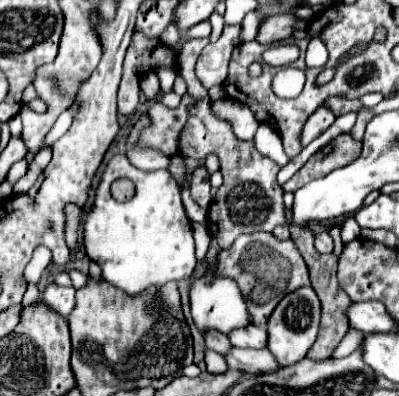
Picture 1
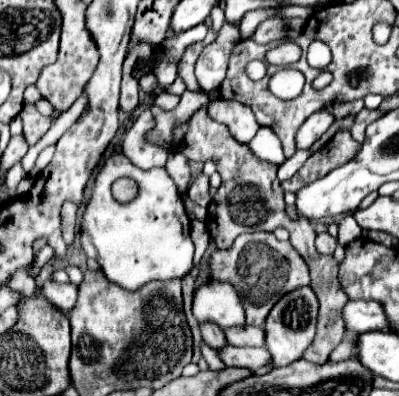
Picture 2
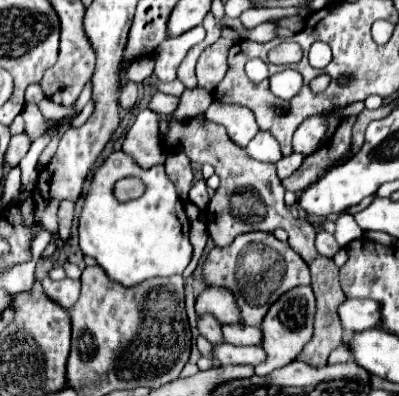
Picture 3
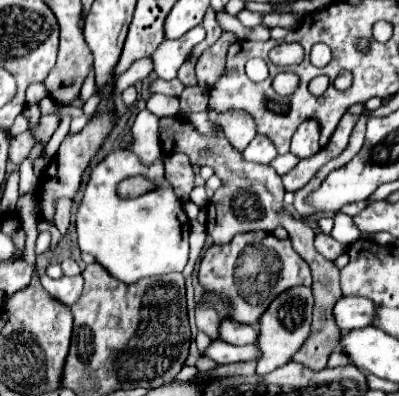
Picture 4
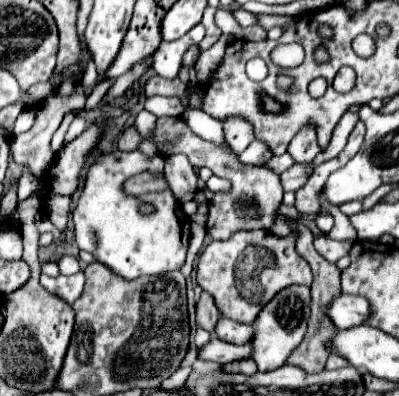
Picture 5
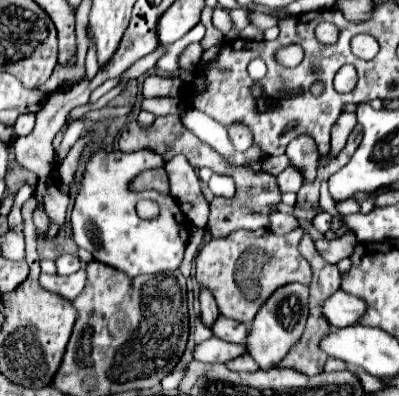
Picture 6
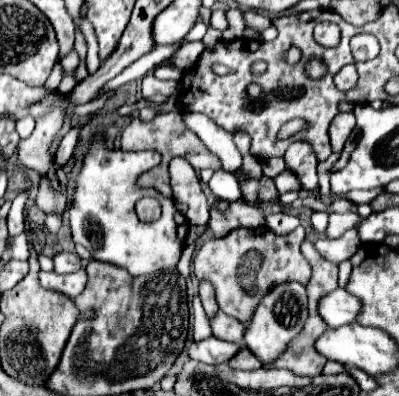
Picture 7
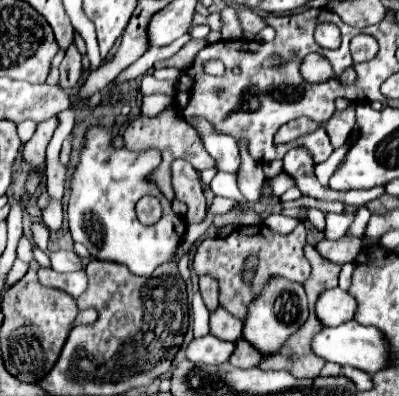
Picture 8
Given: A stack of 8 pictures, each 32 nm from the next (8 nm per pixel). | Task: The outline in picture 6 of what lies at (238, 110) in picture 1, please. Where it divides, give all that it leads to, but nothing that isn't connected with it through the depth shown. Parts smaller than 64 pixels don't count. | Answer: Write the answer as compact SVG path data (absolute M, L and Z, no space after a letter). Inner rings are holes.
M238 124L236 128L228 128L228 134L238 152L246 152L252 146L252 134L248 132L248 128L240 128Z

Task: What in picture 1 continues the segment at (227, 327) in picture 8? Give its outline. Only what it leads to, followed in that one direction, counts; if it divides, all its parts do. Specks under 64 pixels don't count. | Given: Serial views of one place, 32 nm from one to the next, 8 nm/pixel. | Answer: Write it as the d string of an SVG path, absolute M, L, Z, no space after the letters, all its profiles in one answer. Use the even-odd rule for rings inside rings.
M266 326L236 328L234 332L228 334L228 340L232 346L238 346L238 348L264 348L268 342Z

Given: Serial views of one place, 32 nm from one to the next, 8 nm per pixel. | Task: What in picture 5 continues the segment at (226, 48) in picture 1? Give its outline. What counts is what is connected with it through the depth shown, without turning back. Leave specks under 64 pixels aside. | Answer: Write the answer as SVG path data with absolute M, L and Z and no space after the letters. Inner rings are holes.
M220 36L220 40L212 46L212 48L208 48L208 50L204 50L202 54L200 54L200 58L198 58L198 62L196 62L196 74L198 74L198 80L208 80L208 76L212 76L212 72L218 68L218 64L220 64L220 56L224 56L224 48L228 46L228 42L232 40L234 36Z

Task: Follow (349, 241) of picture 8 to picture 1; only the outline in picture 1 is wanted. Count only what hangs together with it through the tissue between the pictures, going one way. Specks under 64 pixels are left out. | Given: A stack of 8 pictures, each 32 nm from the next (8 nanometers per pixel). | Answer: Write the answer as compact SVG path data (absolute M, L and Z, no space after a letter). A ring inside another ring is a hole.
M320 232L316 234L316 250L318 252L332 252L334 250L334 242L332 242L332 236L328 232Z

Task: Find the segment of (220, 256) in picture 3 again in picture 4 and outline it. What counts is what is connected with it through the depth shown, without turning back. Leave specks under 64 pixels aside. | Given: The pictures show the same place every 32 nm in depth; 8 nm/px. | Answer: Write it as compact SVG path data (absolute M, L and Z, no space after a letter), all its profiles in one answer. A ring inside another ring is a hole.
M240 232L228 244L208 246L200 260L198 280L206 292L230 302L228 316L242 324L256 324L264 308L268 308L280 292L292 286L312 284L310 268L306 260L296 254L290 238L278 240L268 232Z

